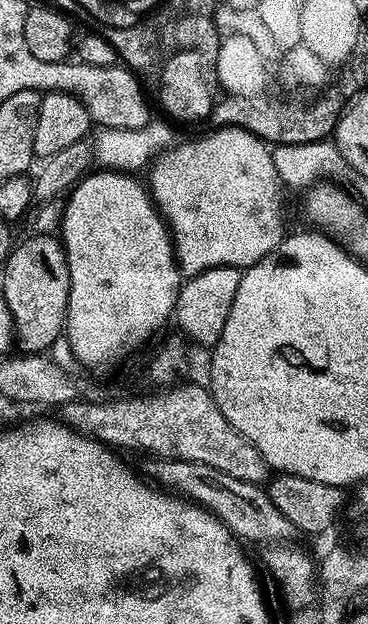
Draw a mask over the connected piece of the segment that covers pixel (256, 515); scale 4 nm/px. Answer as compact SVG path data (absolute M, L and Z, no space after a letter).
M156 458L151 462L153 464L149 466L149 474L147 473L147 475L153 481L158 480L156 482L159 485L165 486L167 489L173 490L193 503L213 512L241 541L257 540L258 543L264 544L267 540L292 542L295 541L292 539L297 538L298 531L294 522L290 522L290 518L286 518L286 514L282 514L282 510L278 510L278 506L274 506L274 502L261 485L242 482L238 478L230 478L230 474L222 474L222 470L214 470L214 466L202 466L198 462L182 462L181 460L166 460L163 458Z

